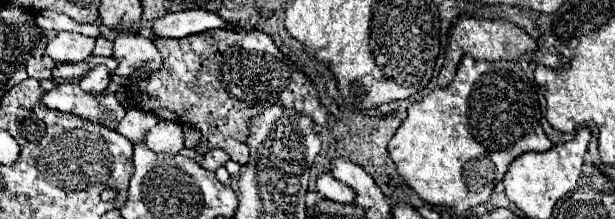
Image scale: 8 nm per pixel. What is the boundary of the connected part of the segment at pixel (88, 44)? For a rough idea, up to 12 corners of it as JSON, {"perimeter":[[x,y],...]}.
{"perimeter":[[60,31],[46,53],[56,63],[84,61],[94,39]]}

